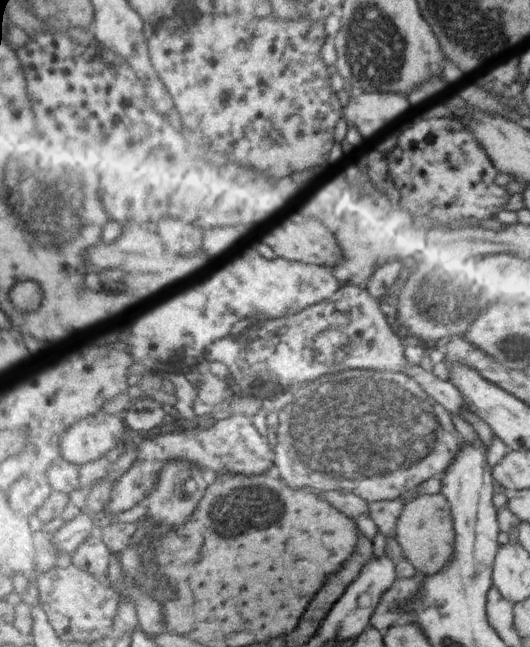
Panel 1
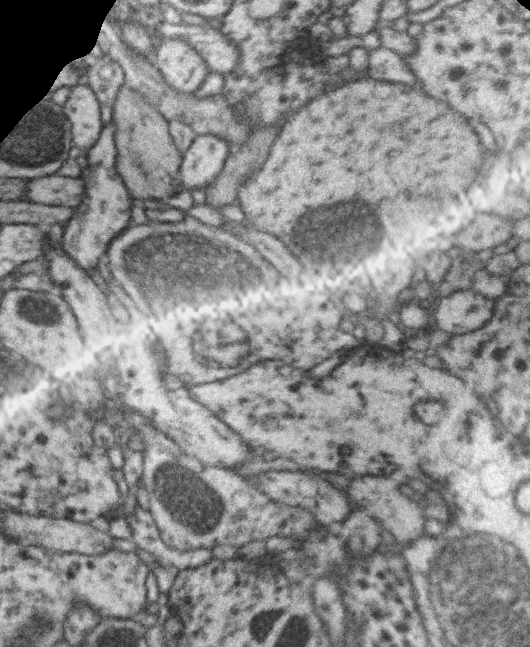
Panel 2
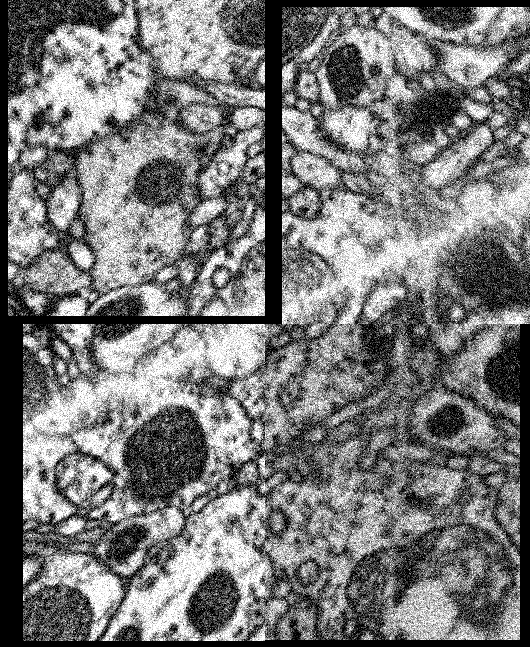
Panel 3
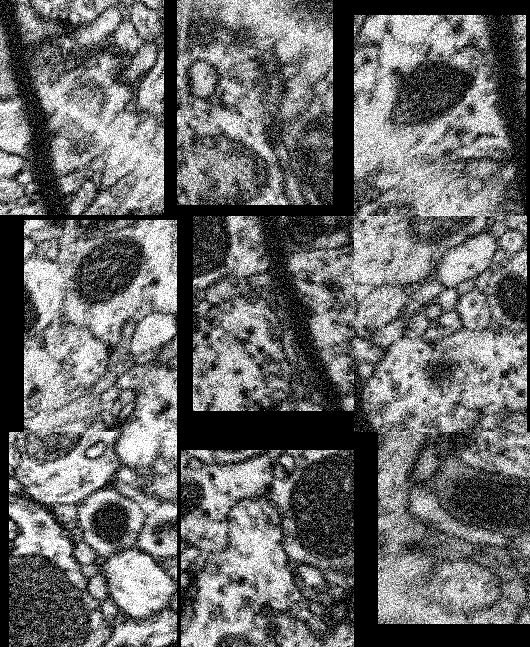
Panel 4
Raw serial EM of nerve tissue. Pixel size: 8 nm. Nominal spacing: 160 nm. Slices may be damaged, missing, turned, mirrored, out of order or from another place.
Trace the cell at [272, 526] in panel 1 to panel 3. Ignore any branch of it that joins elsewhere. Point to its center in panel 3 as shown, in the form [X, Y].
[202, 19]

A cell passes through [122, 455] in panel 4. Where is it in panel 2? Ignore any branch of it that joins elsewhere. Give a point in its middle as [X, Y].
[201, 162]

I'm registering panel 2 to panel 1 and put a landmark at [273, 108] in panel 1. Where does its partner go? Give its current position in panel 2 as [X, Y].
[222, 619]

